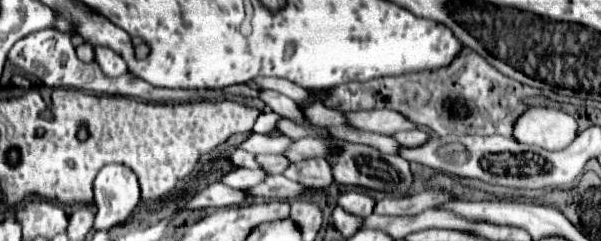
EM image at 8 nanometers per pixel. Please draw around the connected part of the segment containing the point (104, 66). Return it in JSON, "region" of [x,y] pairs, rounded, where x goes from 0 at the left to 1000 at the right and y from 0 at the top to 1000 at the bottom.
{"region":[[[160,195],[160,261],[166,270],[166,286],[180,311],[180,320],[196,320],[203,303],[213,295],[210,253],[203,253],[203,237],[196,237],[196,220],[190,220],[186,203],[176,195]]]}

